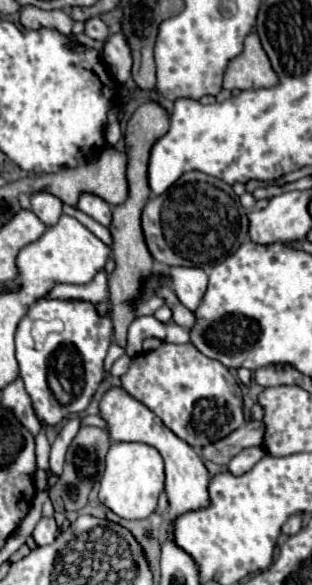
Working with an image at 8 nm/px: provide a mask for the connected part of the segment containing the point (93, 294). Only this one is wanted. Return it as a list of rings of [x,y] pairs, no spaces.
[[[105,271],[97,273],[97,277],[87,285],[55,285],[55,289],[47,297],[57,299],[85,299],[91,303],[97,303],[99,311],[109,311],[109,297],[107,297],[107,275]]]

